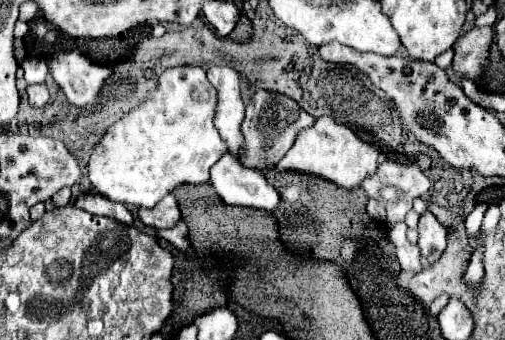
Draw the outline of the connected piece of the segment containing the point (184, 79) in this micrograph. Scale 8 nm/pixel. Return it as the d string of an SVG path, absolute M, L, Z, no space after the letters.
M171 68L159 78L159 88L125 118L109 126L107 134L93 148L87 176L97 194L111 198L113 202L151 208L165 198L179 184L203 184L209 180L209 168L227 152L227 144L221 140L215 124L215 88L207 82L205 70L201 68Z

